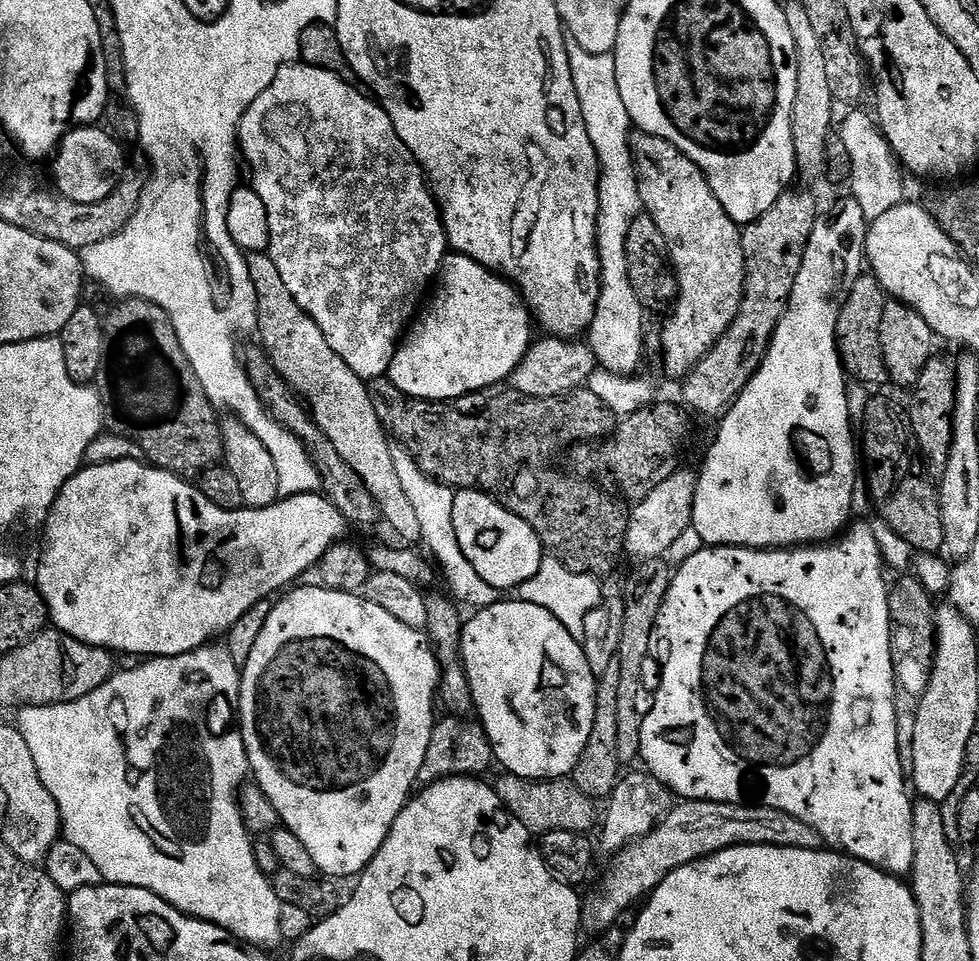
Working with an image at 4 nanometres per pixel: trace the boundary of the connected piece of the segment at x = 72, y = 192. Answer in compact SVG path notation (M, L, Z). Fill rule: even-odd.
M73 127L60 141L59 149L54 156L56 165L52 168L52 176L56 179L55 191L74 202L102 202L120 185L120 177L123 176L126 167L123 150L125 151L111 131L103 127Z

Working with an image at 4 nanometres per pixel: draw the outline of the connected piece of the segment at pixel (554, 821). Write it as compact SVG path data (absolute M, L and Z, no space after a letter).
M511 774L501 775L500 781L495 781L496 793L504 800L504 805L511 810L528 827L533 834L543 834L545 832L557 832L558 830L570 830L571 832L591 833L591 828L598 824L598 812L596 816L597 801L593 797L587 796L584 791L573 783L571 779L561 778L558 780L527 780L518 778Z

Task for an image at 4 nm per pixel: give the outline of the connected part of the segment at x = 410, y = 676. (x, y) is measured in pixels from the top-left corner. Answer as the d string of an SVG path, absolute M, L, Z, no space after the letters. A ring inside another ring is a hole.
M323 586L300 587L293 587L284 594L289 596L281 595L281 600L277 599L273 603L270 618L266 618L266 626L262 626L258 642L254 642L254 650L248 661L242 665L238 723L248 747L251 775L266 794L266 798L274 802L274 810L278 810L281 825L298 834L298 838L310 850L319 871L325 877L356 878L376 857L390 834L392 823L396 821L417 787L420 771L426 762L426 754L432 741L432 730L438 723L436 708L438 712L440 662L436 658L433 645L421 629L406 626L406 622L400 622L398 618L394 618L394 614L388 614L386 610L382 610L382 606L363 595L335 592Z

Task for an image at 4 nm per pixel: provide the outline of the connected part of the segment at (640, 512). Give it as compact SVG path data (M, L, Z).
M695 471L675 472L673 476L666 478L666 482L662 482L662 486L654 486L654 490L646 494L646 498L638 501L628 517L626 542L624 543L627 559L643 562L658 560L669 555L674 542L677 542L678 538L692 527L697 481L698 476Z

